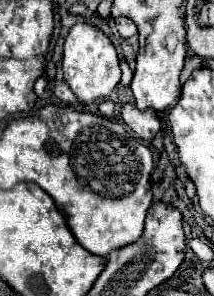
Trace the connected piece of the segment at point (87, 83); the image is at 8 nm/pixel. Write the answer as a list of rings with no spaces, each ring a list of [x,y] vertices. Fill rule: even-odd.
[[[78,22],[72,26],[70,34],[64,40],[62,72],[64,72],[64,82],[76,94],[80,104],[86,106],[96,100],[106,100],[120,82],[120,62],[116,48],[102,30],[94,28],[92,24]]]

